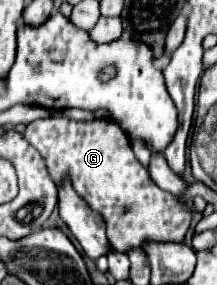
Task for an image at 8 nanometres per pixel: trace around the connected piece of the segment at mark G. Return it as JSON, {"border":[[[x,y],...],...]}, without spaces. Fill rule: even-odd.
{"border":[[[52,115],[46,119],[32,121],[24,137],[38,149],[44,157],[50,175],[58,183],[64,175],[70,175],[72,183],[76,185],[76,193],[106,221],[106,235],[110,247],[120,253],[128,253],[128,249],[142,249],[144,243],[182,243],[186,231],[190,227],[190,211],[186,205],[172,193],[162,191],[148,175],[146,167],[134,157],[130,137],[116,125],[112,119],[90,119],[90,121],[76,121],[64,115]]]}

